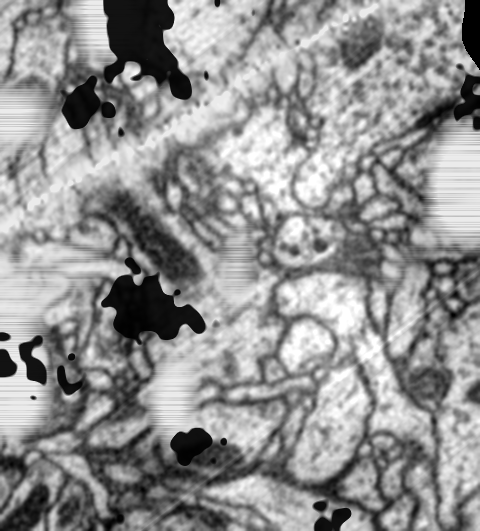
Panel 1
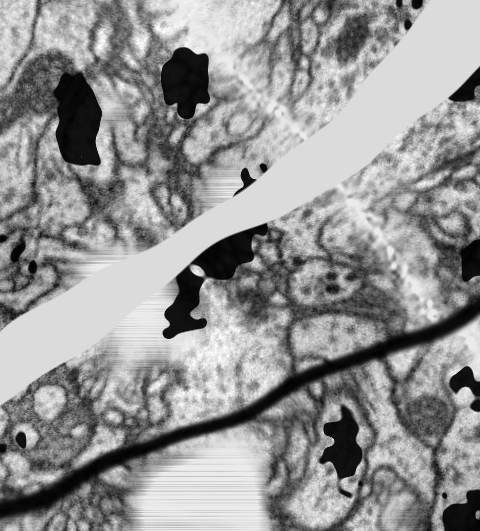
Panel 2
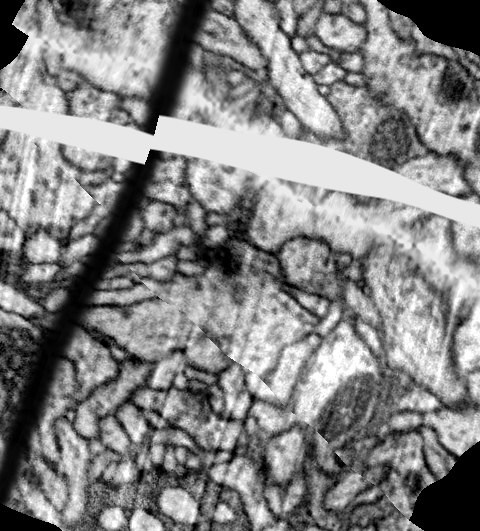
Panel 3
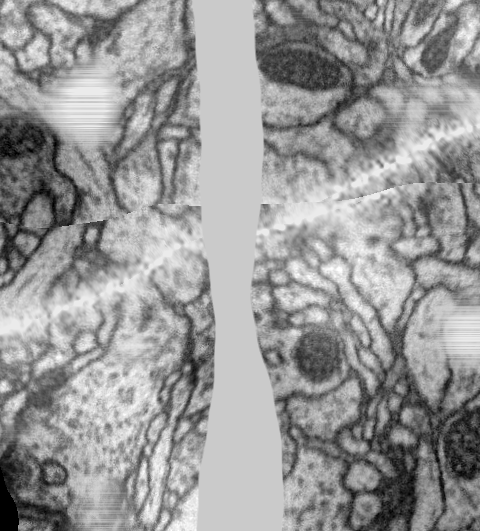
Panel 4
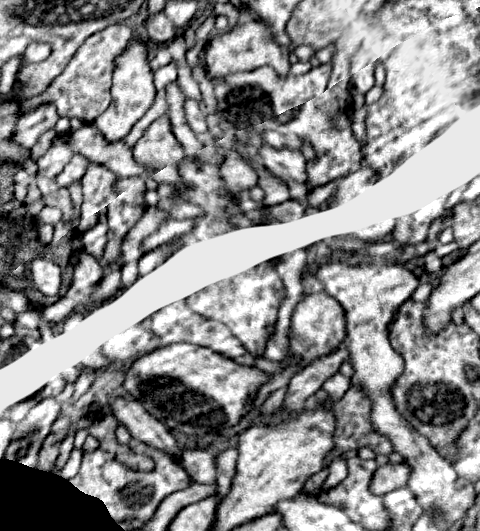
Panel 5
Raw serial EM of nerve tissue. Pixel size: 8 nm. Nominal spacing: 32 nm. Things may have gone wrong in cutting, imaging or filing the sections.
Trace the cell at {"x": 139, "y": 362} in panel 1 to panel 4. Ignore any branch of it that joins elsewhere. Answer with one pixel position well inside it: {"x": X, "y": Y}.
{"x": 323, "y": 140}

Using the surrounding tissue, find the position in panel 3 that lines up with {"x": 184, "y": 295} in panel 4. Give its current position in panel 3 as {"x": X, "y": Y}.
{"x": 197, "y": 166}

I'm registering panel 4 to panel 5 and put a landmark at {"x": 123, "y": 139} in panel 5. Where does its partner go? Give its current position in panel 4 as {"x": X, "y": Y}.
{"x": 424, "y": 294}

